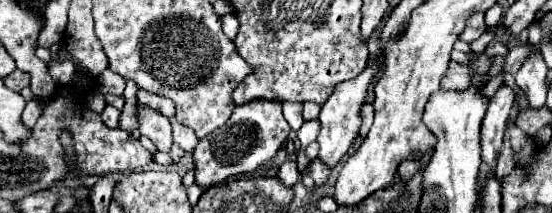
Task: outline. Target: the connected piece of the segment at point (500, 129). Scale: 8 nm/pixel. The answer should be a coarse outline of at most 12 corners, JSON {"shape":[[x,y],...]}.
{"shape":[[503,85],[481,127],[479,197],[495,173],[515,93]]}

